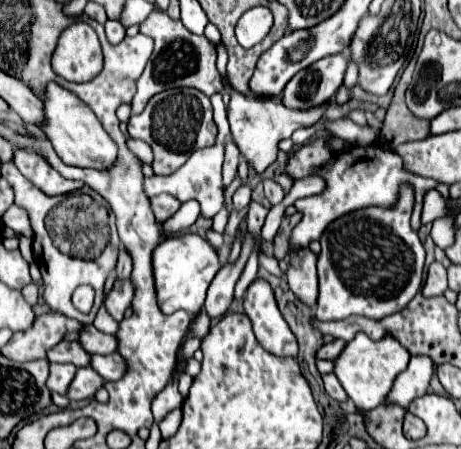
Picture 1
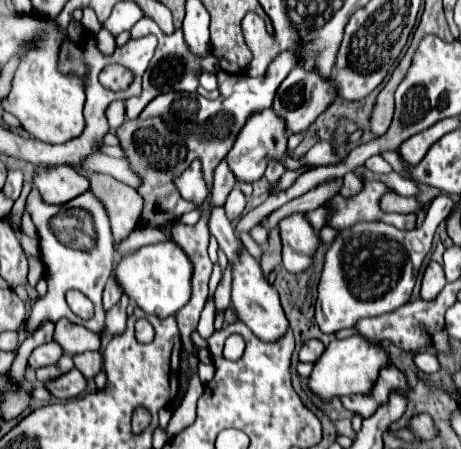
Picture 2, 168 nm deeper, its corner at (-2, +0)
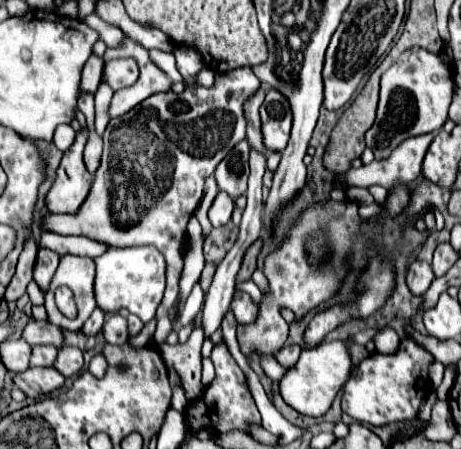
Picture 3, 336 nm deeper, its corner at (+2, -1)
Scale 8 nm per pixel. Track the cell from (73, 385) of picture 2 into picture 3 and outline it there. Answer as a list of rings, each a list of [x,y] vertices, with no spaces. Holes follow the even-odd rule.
[[[28,368],[26,372],[20,372],[16,376],[12,376],[14,384],[26,394],[26,398],[42,398],[44,394],[62,388],[64,384],[64,376],[56,374],[56,370],[52,368]]]

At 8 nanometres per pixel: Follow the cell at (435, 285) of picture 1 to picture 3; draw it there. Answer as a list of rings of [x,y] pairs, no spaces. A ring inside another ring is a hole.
[[[416,260],[410,264],[406,284],[414,296],[422,296],[428,290],[428,286],[432,284],[432,280],[434,280],[434,274],[432,274],[432,268],[428,262]]]

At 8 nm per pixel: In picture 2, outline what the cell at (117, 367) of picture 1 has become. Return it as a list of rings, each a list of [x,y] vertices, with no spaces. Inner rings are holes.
[[[88,351],[88,353],[80,353],[80,355],[74,355],[74,365],[76,369],[80,369],[84,373],[84,377],[92,379],[96,377],[102,369],[104,369],[104,361],[102,361],[102,353],[98,351]]]

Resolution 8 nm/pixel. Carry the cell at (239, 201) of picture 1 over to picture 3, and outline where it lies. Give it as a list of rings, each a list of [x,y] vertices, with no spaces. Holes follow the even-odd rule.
[[[218,194],[208,210],[208,218],[212,222],[214,228],[220,228],[224,226],[230,216],[232,216],[232,210],[234,210],[234,200],[230,200],[226,194]]]

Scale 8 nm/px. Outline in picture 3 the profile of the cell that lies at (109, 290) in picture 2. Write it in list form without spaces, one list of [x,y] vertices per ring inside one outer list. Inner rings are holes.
[[[94,310],[94,314],[84,322],[84,326],[82,326],[82,334],[86,334],[86,336],[94,336],[94,334],[98,334],[100,332],[100,328],[102,328],[102,324],[104,324],[104,312],[100,312],[100,310]]]

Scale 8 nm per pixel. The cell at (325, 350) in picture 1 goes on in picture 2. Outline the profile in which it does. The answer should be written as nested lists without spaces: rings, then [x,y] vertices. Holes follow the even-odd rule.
[[[312,339],[312,341],[304,343],[304,347],[300,351],[300,361],[312,361],[312,363],[316,363],[320,359],[320,355],[324,353],[324,349],[326,349],[324,343],[318,341],[318,339]]]

